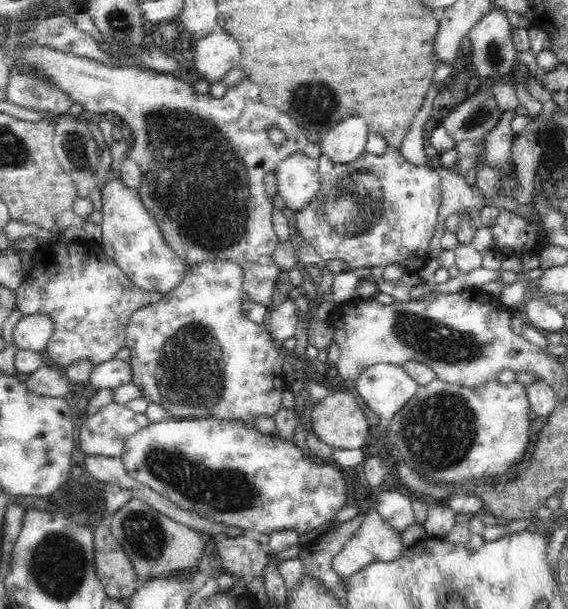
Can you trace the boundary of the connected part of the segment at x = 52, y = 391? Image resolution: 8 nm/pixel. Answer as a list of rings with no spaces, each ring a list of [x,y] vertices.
[[[41,365],[35,372],[32,372],[25,385],[31,392],[51,398],[61,398],[67,394],[70,382],[65,375],[61,376],[59,370]]]

